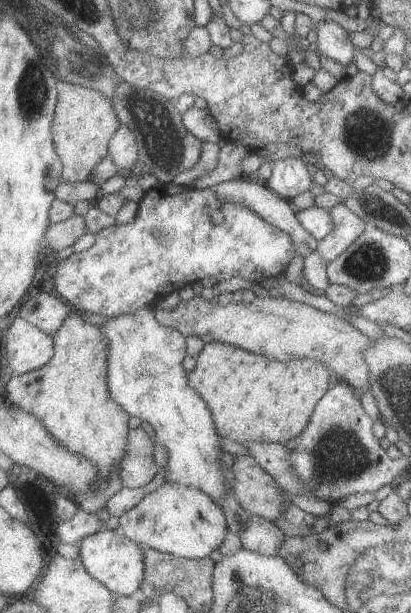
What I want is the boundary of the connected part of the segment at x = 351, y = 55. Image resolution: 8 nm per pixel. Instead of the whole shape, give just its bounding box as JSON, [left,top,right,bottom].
[317,20,356,66]

